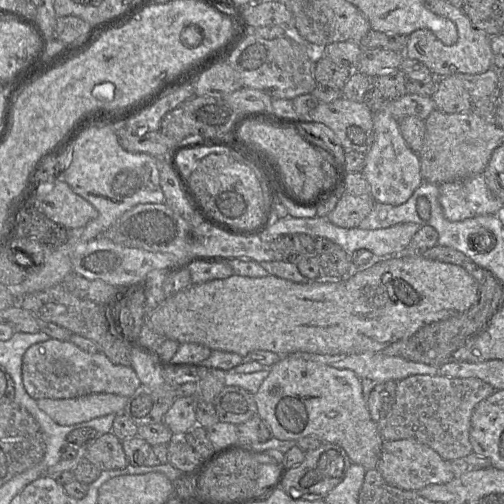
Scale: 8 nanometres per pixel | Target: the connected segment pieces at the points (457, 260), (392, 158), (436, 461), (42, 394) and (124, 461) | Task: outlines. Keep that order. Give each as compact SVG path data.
M435 245L424 252L418 253L429 260L450 263L464 268L479 285L478 302L462 314L424 326L411 337L389 345L381 353L386 356L397 356L405 360L439 367L443 363L451 361L452 355L456 350L465 345L470 338L487 326L494 315L494 308L498 300L498 290L495 284L488 279L485 268L475 264L469 257L455 249Z
M386 109L373 113L374 142L365 154L362 170L370 185L370 196L375 202L398 206L408 201L414 191L422 184L420 159L404 140L395 119Z
M407 439L383 441L377 469L389 485L409 491L419 491L431 484L447 484L456 477L449 461L426 444Z
M53 338L26 350L22 358L22 381L26 392L35 400L68 399L96 393L129 397L141 385L131 366L114 364L102 352L89 353L70 341Z
M111 432L100 435L91 446L87 446L85 460L101 471L125 468L129 462L121 442Z

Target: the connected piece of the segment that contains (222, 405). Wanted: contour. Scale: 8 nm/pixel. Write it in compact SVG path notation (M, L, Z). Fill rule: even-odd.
M225 386L213 405L224 423L239 425L257 414L254 395L239 386Z

